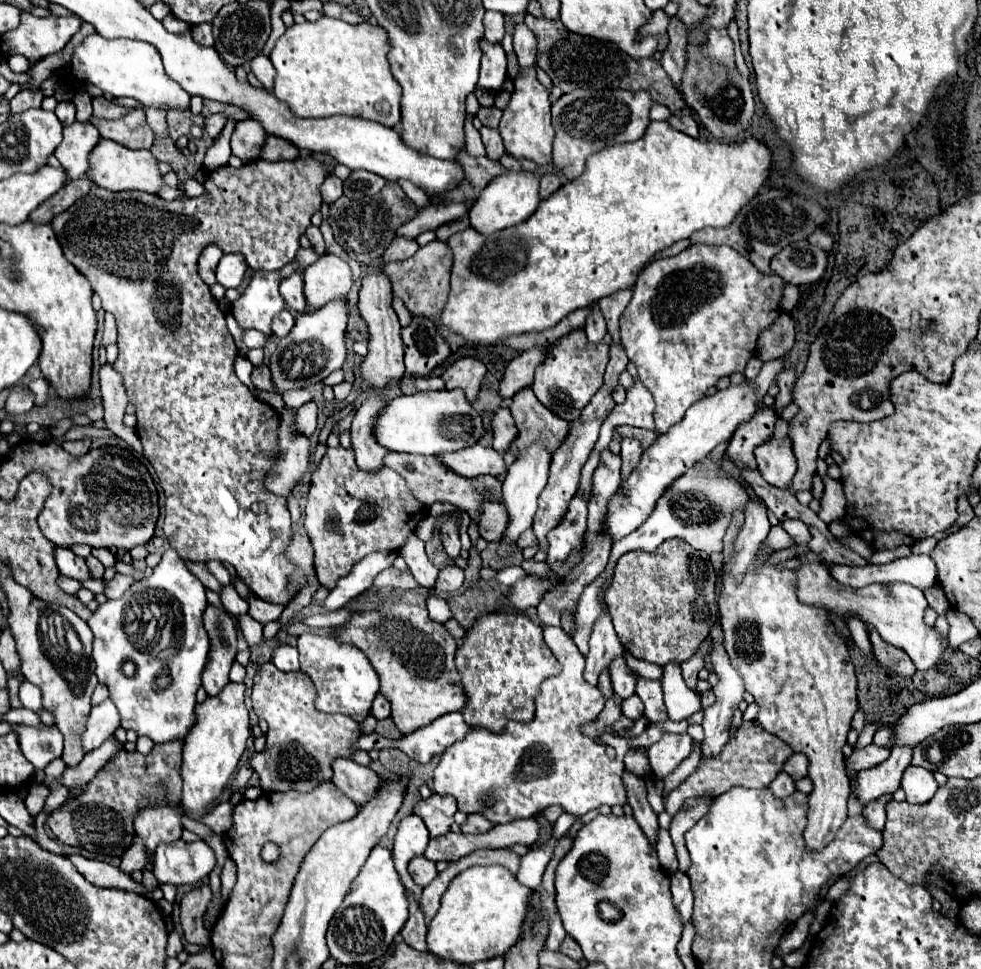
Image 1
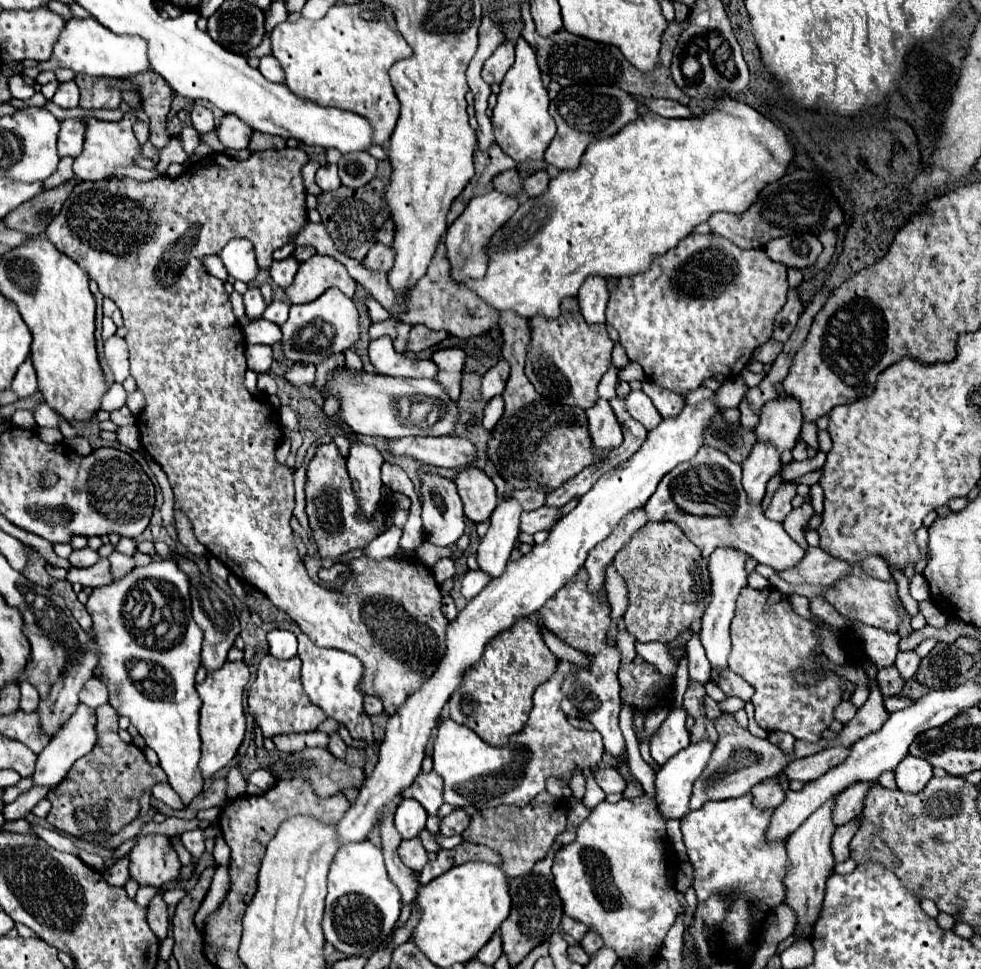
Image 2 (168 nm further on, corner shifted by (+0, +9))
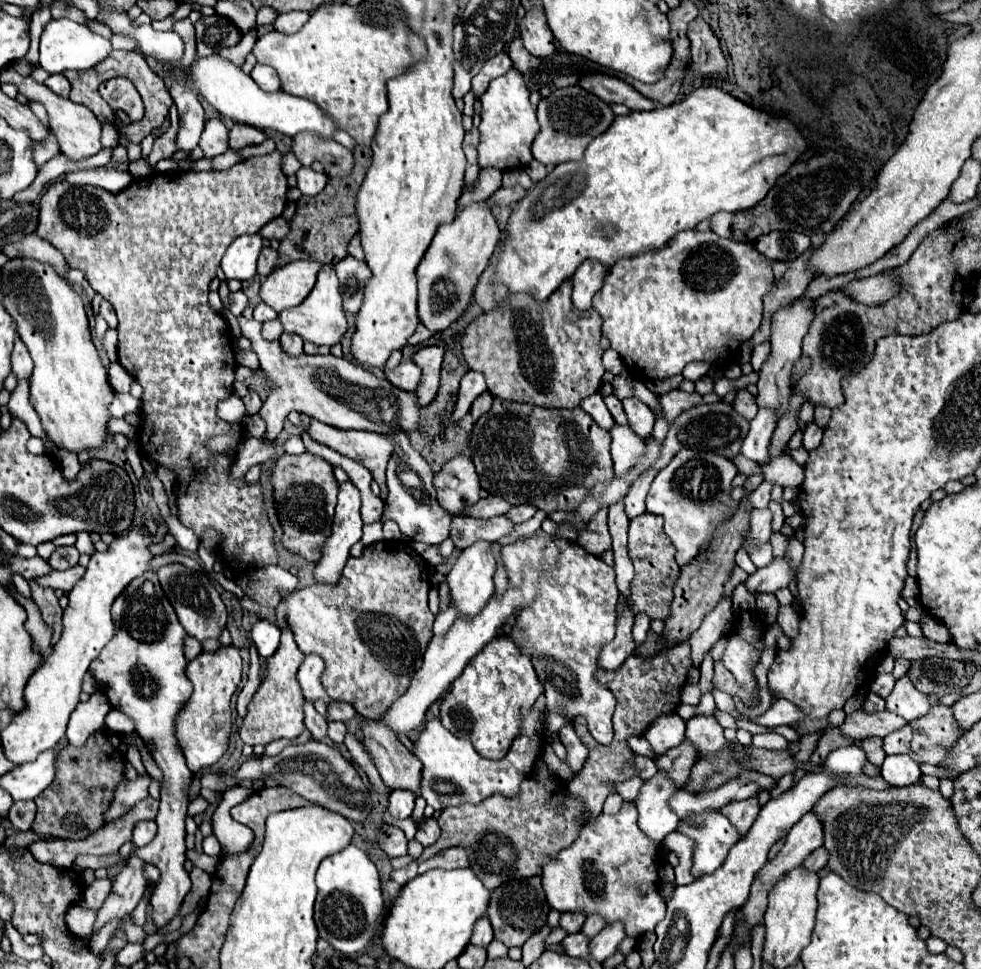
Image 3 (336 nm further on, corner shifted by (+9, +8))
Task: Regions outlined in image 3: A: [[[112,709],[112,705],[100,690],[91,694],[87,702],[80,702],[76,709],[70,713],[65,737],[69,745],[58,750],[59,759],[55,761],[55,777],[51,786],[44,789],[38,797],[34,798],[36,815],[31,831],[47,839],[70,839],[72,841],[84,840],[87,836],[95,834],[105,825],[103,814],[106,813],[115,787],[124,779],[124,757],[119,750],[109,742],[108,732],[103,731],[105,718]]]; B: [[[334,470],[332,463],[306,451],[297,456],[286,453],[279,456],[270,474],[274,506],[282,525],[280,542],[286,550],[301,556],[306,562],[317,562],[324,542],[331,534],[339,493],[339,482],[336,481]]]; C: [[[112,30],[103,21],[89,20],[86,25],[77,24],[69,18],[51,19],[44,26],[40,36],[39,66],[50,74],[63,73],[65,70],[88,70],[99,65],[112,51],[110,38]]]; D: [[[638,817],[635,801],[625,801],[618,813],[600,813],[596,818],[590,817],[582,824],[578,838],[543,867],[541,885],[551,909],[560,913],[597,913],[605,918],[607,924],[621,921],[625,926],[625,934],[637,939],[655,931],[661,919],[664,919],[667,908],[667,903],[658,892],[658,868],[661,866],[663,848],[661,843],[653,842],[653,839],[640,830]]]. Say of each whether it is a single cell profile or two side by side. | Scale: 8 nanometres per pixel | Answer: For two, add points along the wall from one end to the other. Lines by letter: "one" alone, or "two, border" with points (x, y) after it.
A: two, border (101, 729), (97, 729), (81, 745), (69, 745)
B: one
C: two, border (86, 25), (95, 33), (109, 40)
D: one

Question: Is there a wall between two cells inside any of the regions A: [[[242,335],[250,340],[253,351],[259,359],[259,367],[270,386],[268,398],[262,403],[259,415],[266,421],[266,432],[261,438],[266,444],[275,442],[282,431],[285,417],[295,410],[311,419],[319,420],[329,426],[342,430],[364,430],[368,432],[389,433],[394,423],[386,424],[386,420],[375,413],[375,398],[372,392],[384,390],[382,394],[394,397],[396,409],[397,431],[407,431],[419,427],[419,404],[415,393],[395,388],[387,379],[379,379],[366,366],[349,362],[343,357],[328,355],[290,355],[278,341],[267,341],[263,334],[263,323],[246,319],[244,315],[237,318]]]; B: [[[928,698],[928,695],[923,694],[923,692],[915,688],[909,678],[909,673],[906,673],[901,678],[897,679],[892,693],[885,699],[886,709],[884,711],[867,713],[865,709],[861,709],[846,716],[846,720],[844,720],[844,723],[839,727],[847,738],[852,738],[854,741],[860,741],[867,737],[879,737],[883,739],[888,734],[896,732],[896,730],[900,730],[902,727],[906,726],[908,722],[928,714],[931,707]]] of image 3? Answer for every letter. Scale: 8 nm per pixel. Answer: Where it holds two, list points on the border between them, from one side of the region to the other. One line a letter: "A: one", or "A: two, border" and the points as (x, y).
A: one
B: two, border (886, 709), (902, 715), (908, 721)

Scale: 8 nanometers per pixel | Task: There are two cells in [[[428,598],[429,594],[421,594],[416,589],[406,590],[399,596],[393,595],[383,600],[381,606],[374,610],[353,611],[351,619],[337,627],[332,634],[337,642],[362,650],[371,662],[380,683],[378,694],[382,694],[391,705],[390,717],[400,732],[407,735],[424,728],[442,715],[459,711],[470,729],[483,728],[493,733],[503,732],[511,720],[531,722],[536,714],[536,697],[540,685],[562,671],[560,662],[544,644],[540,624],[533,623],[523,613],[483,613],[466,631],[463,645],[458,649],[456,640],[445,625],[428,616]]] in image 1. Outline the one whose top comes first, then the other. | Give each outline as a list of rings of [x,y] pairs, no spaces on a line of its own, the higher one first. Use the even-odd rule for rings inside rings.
[[[406,590],[402,594],[393,595],[382,601],[379,608],[363,612],[353,611],[351,619],[337,627],[332,637],[337,642],[349,644],[362,650],[364,656],[377,671],[380,683],[379,693],[391,705],[390,717],[403,735],[407,735],[419,728],[424,728],[433,720],[450,712],[459,712],[465,706],[465,694],[461,689],[461,675],[456,668],[457,643],[446,630],[444,624],[436,622],[428,616],[426,600],[429,594],[414,590]]]
[[[493,611],[478,616],[470,630],[466,631],[463,645],[457,649],[456,668],[461,675],[461,689],[466,699],[461,715],[470,729],[483,728],[493,733],[500,733],[511,720],[531,722],[536,714],[536,697],[540,685],[547,678],[556,676],[562,671],[560,662],[544,644],[540,624],[533,623],[523,613],[507,612],[509,614],[505,614],[506,611]]]

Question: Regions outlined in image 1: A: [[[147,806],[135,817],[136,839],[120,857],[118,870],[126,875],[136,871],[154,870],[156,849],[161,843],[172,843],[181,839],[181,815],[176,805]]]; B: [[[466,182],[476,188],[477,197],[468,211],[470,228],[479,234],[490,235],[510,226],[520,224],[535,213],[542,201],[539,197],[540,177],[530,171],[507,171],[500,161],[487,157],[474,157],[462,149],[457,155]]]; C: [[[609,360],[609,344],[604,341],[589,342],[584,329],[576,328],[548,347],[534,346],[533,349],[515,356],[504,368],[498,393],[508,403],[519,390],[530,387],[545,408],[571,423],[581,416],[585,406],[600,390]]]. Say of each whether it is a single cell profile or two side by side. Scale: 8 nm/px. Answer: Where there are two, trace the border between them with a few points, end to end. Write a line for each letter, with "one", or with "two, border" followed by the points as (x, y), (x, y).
A: two, border (136, 839), (138, 838), (141, 841), (147, 856), (145, 868)
B: two, border (507, 171), (497, 175), (477, 192)
C: two, border (547, 347), (545, 356), (534, 369), (530, 386)

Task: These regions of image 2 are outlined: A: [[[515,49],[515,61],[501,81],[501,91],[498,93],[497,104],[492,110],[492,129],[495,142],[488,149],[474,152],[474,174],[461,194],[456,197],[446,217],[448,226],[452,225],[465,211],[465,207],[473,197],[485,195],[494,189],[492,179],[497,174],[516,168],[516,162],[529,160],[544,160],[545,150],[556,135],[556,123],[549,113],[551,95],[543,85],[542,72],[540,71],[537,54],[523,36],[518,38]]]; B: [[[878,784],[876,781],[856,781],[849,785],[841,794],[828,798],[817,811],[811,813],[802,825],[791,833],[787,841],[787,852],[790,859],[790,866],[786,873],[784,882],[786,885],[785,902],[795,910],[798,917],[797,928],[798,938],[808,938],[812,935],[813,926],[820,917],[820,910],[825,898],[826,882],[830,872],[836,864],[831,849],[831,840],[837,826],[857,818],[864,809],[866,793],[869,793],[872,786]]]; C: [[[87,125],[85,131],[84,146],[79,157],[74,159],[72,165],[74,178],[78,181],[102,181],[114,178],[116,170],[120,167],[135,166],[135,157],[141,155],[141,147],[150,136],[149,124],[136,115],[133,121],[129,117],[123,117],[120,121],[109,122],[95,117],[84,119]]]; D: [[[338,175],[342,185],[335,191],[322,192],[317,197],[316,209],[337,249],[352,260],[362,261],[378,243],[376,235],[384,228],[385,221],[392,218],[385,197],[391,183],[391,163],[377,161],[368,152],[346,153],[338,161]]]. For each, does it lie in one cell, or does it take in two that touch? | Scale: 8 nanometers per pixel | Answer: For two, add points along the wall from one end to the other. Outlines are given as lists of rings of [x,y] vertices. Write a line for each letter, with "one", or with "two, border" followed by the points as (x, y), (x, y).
A: two, border (494, 143), (505, 152), (516, 161)
B: two, border (836, 796), (833, 804), (832, 818), (838, 825)
C: two, border (137, 118), (131, 128), (134, 136), (142, 145)
D: two, border (378, 161), (374, 176), (366, 184), (354, 189), (342, 185)

